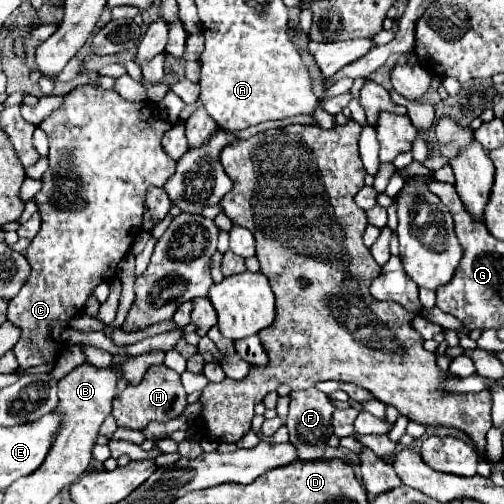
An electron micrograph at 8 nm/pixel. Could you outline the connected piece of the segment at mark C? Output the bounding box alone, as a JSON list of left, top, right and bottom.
[8,68,176,372]

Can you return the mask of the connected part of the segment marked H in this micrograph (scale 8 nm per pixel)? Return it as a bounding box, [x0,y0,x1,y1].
[112,364,188,430]

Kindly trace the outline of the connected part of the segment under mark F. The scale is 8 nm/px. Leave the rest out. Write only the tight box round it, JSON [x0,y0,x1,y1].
[286,388,336,462]

